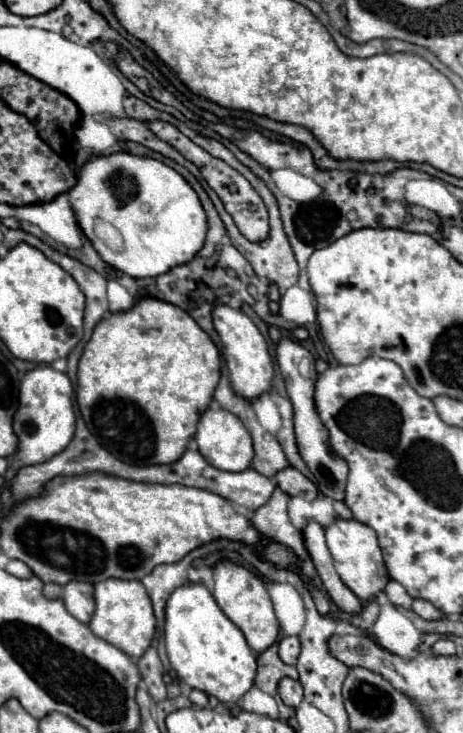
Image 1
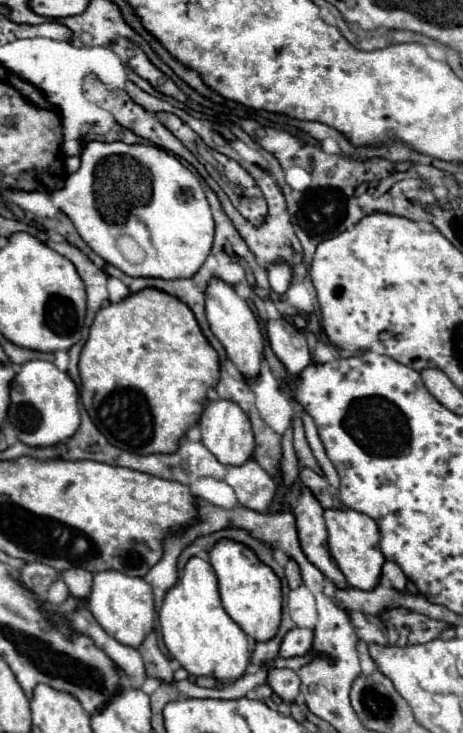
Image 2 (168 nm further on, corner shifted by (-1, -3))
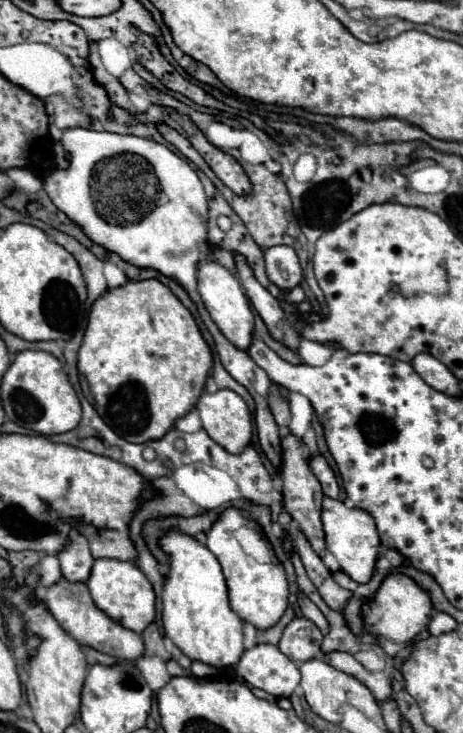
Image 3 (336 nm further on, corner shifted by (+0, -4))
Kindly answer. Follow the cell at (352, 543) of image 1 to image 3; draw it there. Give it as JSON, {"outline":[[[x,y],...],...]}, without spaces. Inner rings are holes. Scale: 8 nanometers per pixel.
{"outline":[[[325,497],[321,521],[323,521],[327,549],[337,557],[341,569],[349,573],[349,577],[353,577],[357,583],[369,581],[375,569],[375,561],[379,557],[379,533],[373,517],[369,517],[369,513],[365,513],[363,509],[349,509],[345,507],[343,501]]]}

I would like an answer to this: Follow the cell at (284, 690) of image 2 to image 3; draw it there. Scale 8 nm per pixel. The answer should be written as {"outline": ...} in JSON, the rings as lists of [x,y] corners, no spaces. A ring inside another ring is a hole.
{"outline":[[[261,643],[247,649],[237,665],[233,665],[237,677],[241,677],[251,687],[263,689],[277,697],[289,697],[299,685],[299,667],[287,655],[279,651],[277,645]]]}

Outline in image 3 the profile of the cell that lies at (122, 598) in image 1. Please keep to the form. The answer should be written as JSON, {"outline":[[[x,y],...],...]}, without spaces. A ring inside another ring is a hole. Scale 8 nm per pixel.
{"outline":[[[95,559],[91,575],[87,579],[89,591],[93,593],[93,601],[109,613],[115,621],[121,621],[127,629],[135,633],[143,633],[143,629],[155,619],[155,593],[149,579],[137,569],[133,561],[119,561],[119,559]]]}

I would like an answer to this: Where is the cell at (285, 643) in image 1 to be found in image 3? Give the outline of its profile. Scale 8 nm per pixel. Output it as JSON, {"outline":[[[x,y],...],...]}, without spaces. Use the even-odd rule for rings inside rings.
{"outline":[[[295,617],[283,631],[279,649],[295,663],[303,663],[319,655],[323,633],[305,617]]]}

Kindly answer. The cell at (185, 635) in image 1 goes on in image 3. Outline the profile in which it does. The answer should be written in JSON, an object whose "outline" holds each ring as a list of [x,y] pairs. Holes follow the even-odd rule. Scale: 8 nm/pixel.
{"outline":[[[169,529],[159,547],[169,555],[169,573],[163,587],[163,629],[165,635],[193,661],[215,667],[231,667],[239,661],[243,647],[243,621],[229,605],[227,585],[217,557],[195,537]]]}

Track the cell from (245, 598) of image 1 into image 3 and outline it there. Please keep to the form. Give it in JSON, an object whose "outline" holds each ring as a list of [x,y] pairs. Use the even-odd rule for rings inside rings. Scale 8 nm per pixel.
{"outline":[[[229,507],[225,509],[213,523],[213,527],[207,533],[207,547],[209,551],[219,559],[223,567],[223,575],[227,579],[229,587],[229,599],[233,611],[245,621],[255,625],[257,629],[269,629],[273,627],[281,615],[287,609],[287,595],[289,595],[289,585],[287,585],[287,575],[283,565],[277,563],[257,563],[251,555],[247,555],[239,541],[235,539],[233,531],[241,523],[241,509]]]}

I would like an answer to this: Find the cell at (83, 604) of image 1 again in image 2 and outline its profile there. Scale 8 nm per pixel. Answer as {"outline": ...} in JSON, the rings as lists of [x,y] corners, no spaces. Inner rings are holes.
{"outline":[[[70,568],[70,572],[62,574],[62,580],[66,582],[70,594],[76,600],[82,600],[82,602],[88,600],[90,590],[92,590],[92,574],[90,572],[82,572],[80,568]]]}

